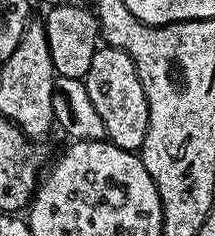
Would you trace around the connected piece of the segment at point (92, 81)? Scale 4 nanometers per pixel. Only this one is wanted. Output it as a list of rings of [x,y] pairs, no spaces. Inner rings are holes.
[[[99,46],[84,82],[96,113],[100,113],[100,121],[104,121],[106,139],[125,151],[141,152],[144,137],[148,133],[150,114],[148,97],[144,97],[144,85],[140,81],[140,73],[136,73],[132,57],[128,57],[124,49]]]

